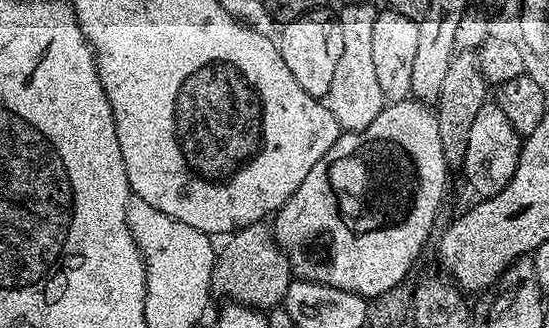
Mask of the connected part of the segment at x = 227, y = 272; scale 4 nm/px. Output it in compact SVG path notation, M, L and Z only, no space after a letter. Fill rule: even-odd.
M261 222L249 224L245 228L238 228L226 240L229 241L222 248L220 245L213 262L212 295L226 296L226 301L258 310L278 307L287 294L293 268L285 257L285 251L273 237L272 227Z

